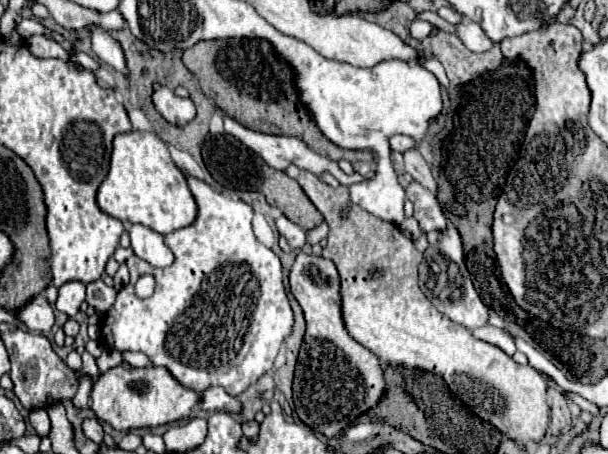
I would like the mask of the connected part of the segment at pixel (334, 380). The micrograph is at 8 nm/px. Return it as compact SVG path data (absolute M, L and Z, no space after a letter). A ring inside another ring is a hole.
M299 252L289 274L289 284L307 320L307 332L293 380L295 410L303 424L333 438L381 402L387 386L383 368L379 358L345 330L341 318L341 282L337 266L331 260Z

